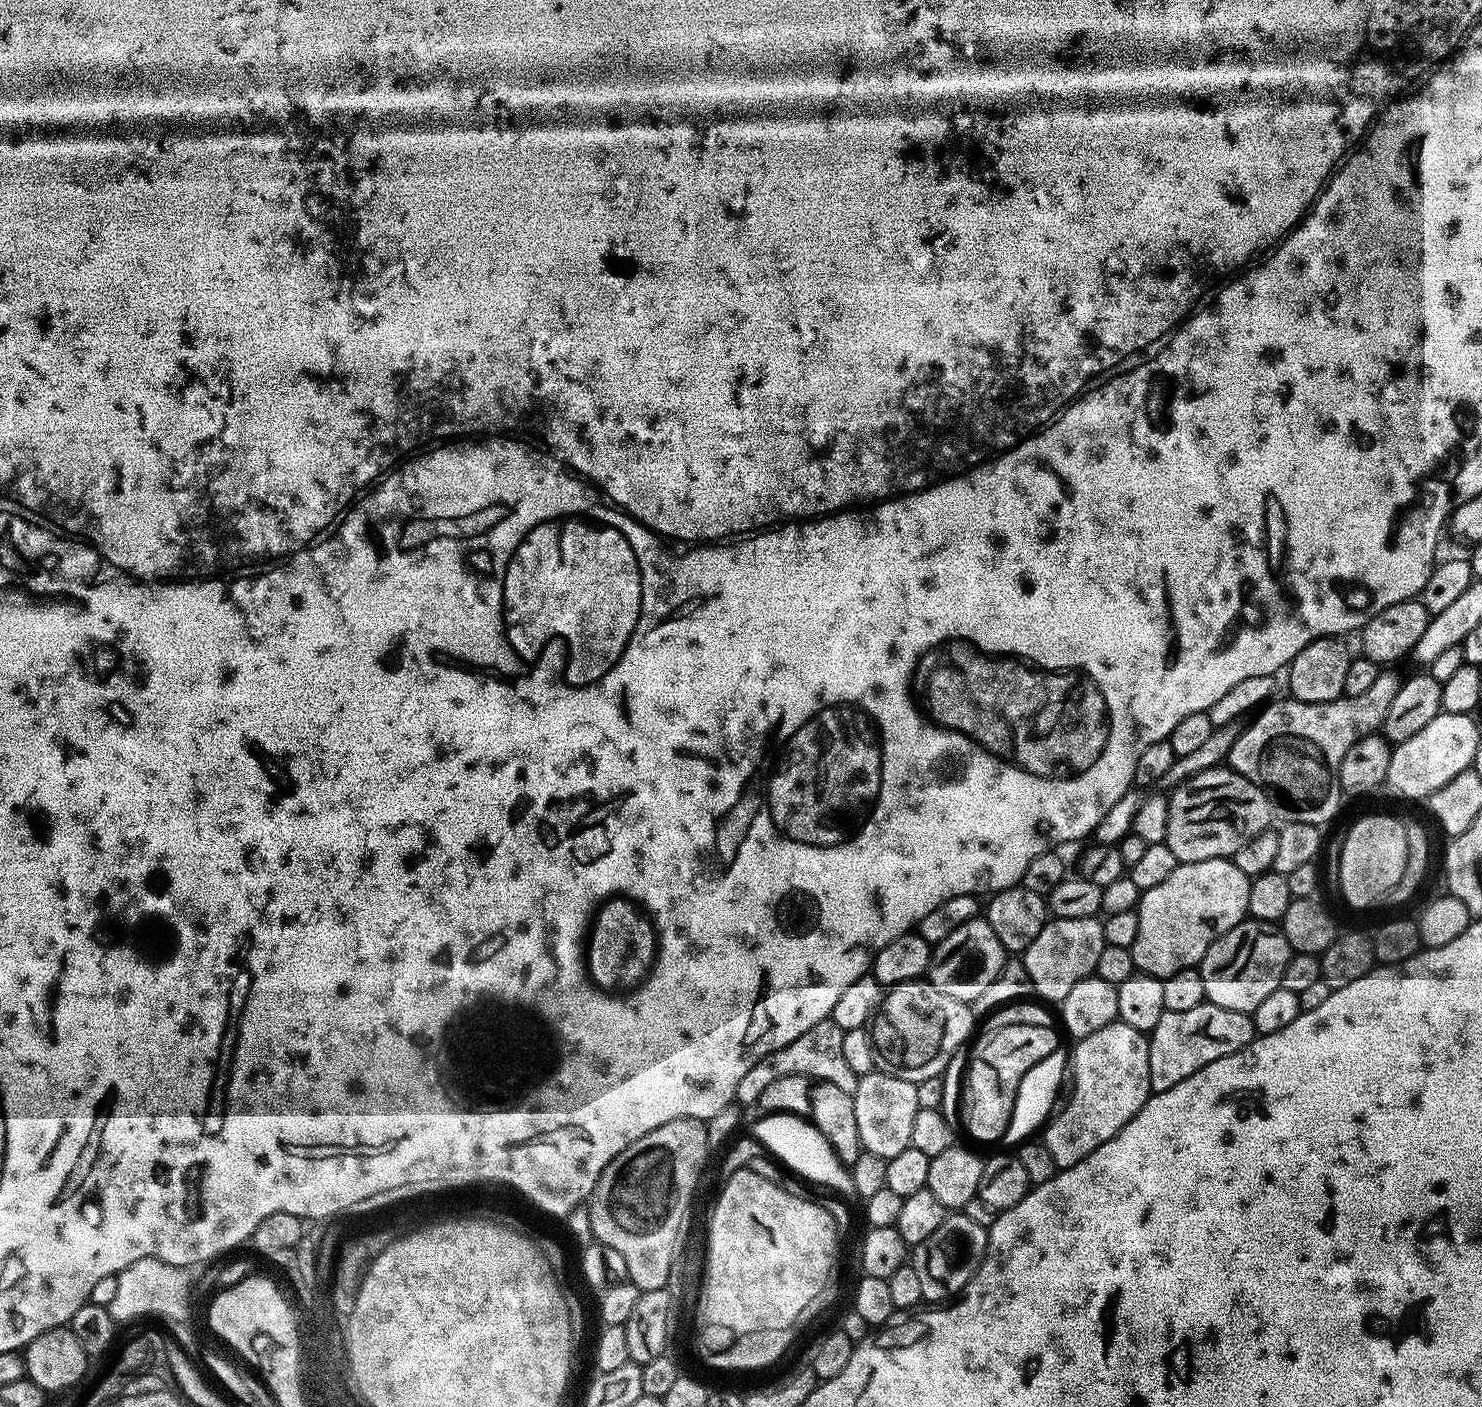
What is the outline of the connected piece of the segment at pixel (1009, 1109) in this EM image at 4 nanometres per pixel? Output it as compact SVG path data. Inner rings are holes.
M1002 1026L1002 1030L984 1032L975 1037L972 1061L968 1064L968 1077L964 1080L964 1128L984 1144L1003 1141L1014 1114L1015 1098L1022 1078L1038 1062L1061 1047L1061 1033L1055 1027Z

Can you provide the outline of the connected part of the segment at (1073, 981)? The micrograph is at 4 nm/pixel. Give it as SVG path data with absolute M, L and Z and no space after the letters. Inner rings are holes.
M1095 916L1065 920L1049 919L1038 934L1038 938L1034 938L1034 942L1030 942L1030 946L1022 954L1025 972L1023 975L1031 991L1037 992L1035 995L1041 1001L1062 1001L1066 998L1066 994L1070 994L1073 986L1078 986L1078 982L1095 973L1104 945L1104 925Z

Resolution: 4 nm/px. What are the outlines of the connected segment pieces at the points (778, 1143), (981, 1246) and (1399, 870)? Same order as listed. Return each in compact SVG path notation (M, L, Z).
M764 1114L761 1117L752 1128L757 1142L764 1147L761 1149L767 1150L789 1172L805 1181L813 1180L816 1184L825 1184L826 1187L836 1191L833 1193L844 1198L856 1196L851 1171L836 1157L831 1142L814 1125L791 1114Z
M963 1214L945 1215L942 1226L938 1226L938 1230L934 1230L926 1242L915 1245L910 1252L910 1263L914 1270L918 1270L924 1300L944 1302L959 1297L964 1287L971 1282L972 1275L980 1269L980 1263L987 1253L987 1228L978 1226L978 1222Z
M1364 816L1348 832L1340 848L1340 892L1352 908L1368 908L1376 899L1387 897L1393 886L1400 881L1408 861L1408 829L1405 821L1392 816Z

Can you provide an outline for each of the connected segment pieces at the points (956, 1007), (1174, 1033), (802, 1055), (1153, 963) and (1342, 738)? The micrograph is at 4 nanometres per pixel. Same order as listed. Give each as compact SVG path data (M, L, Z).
M919 979L907 980L905 984L891 985L885 991L880 1009L870 1021L872 1047L876 1050L879 1067L892 1076L908 1080L915 1085L926 1078L941 1075L945 1071L943 1068L955 1058L956 1051L964 1043L965 1045L969 1043L973 1035L972 1023L974 1023L974 1017L971 1007L963 1000L950 998L950 994L942 994L942 990L938 990L931 982Z
M1205 1002L1194 1006L1194 1010L1164 1011L1162 1018L1158 1018L1158 1026L1154 1026L1148 1036L1153 1093L1170 1090L1170 1086L1178 1086L1178 1082L1202 1070L1202 1066L1210 1066L1210 1062L1218 1062L1218 1058L1242 1050L1256 1035L1249 1013L1226 1010L1217 1004Z
M830 1018L810 1026L810 1030L806 1030L806 1034L802 1034L802 1038L794 1038L794 1042L790 1042L790 1046L782 1046L782 1050L774 1050L774 1054L759 1060L746 1073L746 1078L742 1078L742 1082L738 1082L735 1103L740 1106L745 1106L744 1104L759 1105L762 1092L772 1082L778 1082L778 1078L787 1076L804 1076L807 1080L821 1084L833 1084L838 1086L838 1090L855 1093L858 1077L854 1074L854 1070L850 1070L842 1051L844 1034L845 1032Z
M1228 858L1177 863L1174 874L1170 874L1166 882L1158 882L1158 886L1141 895L1138 905L1138 938L1131 947L1137 969L1143 975L1163 978L1183 968L1197 967L1213 942L1248 916L1251 885L1249 876L1242 874L1242 870L1238 870L1238 866L1234 866Z
M1381 670L1374 686L1370 686L1370 690L1365 690L1357 696L1343 695L1330 702L1277 699L1261 707L1255 717L1257 720L1245 732L1243 729L1237 735L1234 746L1228 751L1227 767L1242 774L1242 778L1254 782L1254 786L1263 788L1269 797L1281 796L1285 806L1296 811L1294 819L1298 822L1325 826L1324 824L1330 823L1340 812L1342 793L1338 773L1342 758L1346 758L1346 750L1350 750L1350 746L1354 746L1364 736L1379 733L1383 729L1384 719L1390 711L1390 702L1394 702L1394 694L1398 694L1400 685L1401 681L1396 680L1392 670Z

